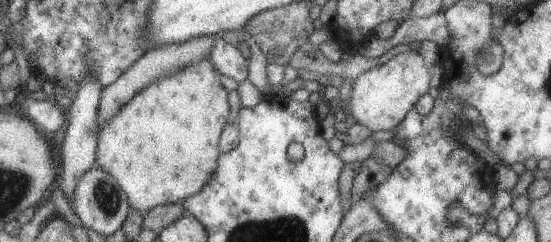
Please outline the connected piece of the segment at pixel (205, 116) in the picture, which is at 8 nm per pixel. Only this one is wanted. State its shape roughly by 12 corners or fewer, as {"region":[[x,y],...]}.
{"region":[[207,60],[131,97],[97,166],[131,209],[197,194],[233,118]]}

